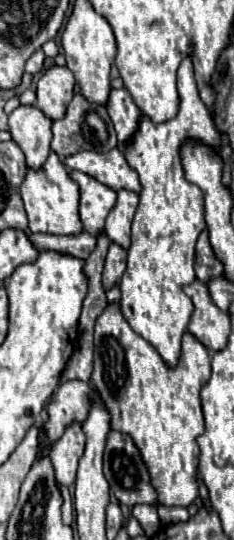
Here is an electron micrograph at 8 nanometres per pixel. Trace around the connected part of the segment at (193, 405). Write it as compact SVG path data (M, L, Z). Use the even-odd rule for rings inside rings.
M108 303L96 319L92 385L112 413L112 429L128 433L142 451L162 505L188 507L198 495L196 439L204 433L200 389L208 379L210 353L192 333L184 333L182 355L176 367L168 367L148 341L138 341L118 303Z

